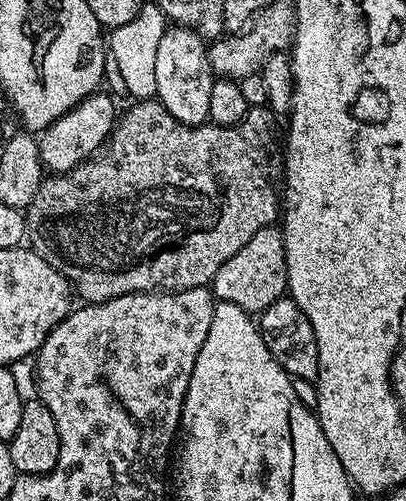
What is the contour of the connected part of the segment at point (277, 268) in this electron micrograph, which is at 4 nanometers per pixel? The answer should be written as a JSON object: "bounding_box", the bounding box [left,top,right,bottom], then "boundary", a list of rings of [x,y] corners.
{"bounding_box":[211,224,288,315],"boundary":[[[276,224],[255,231],[255,235],[219,267],[211,282],[211,292],[217,301],[235,303],[235,307],[243,307],[250,315],[261,314],[271,303],[286,296],[288,287],[285,234]]]}

